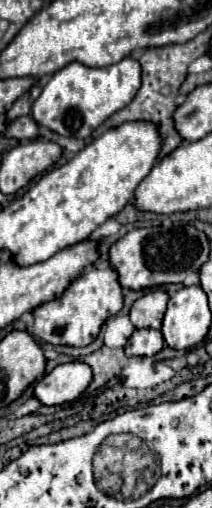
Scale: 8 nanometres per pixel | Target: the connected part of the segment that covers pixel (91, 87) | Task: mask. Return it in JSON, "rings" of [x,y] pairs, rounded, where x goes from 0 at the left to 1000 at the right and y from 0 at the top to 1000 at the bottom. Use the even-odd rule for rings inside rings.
{"rings":[[[613,110],[500,134],[425,134],[377,122],[340,122],[311,134],[274,138],[255,150],[236,150],[198,185],[151,205],[142,228],[170,236],[170,244],[283,268],[415,272],[547,217],[604,209],[651,173],[660,173],[660,126]]]}

